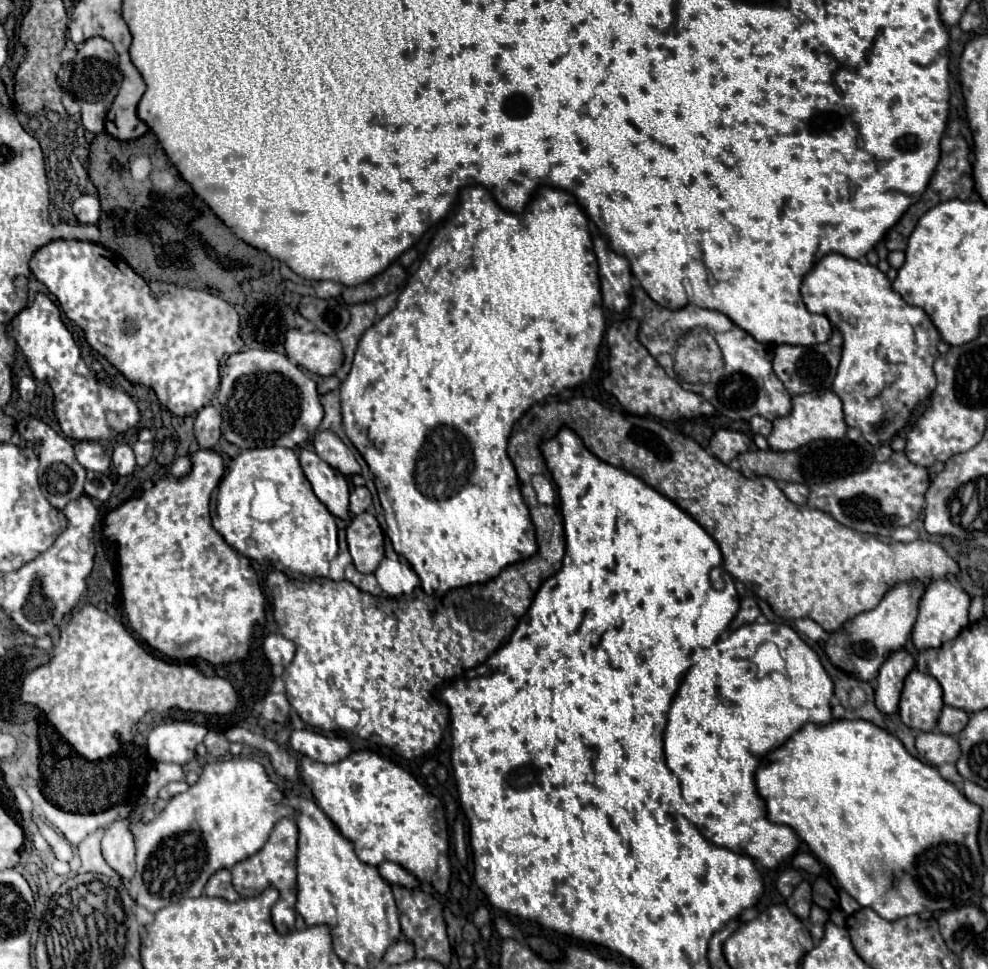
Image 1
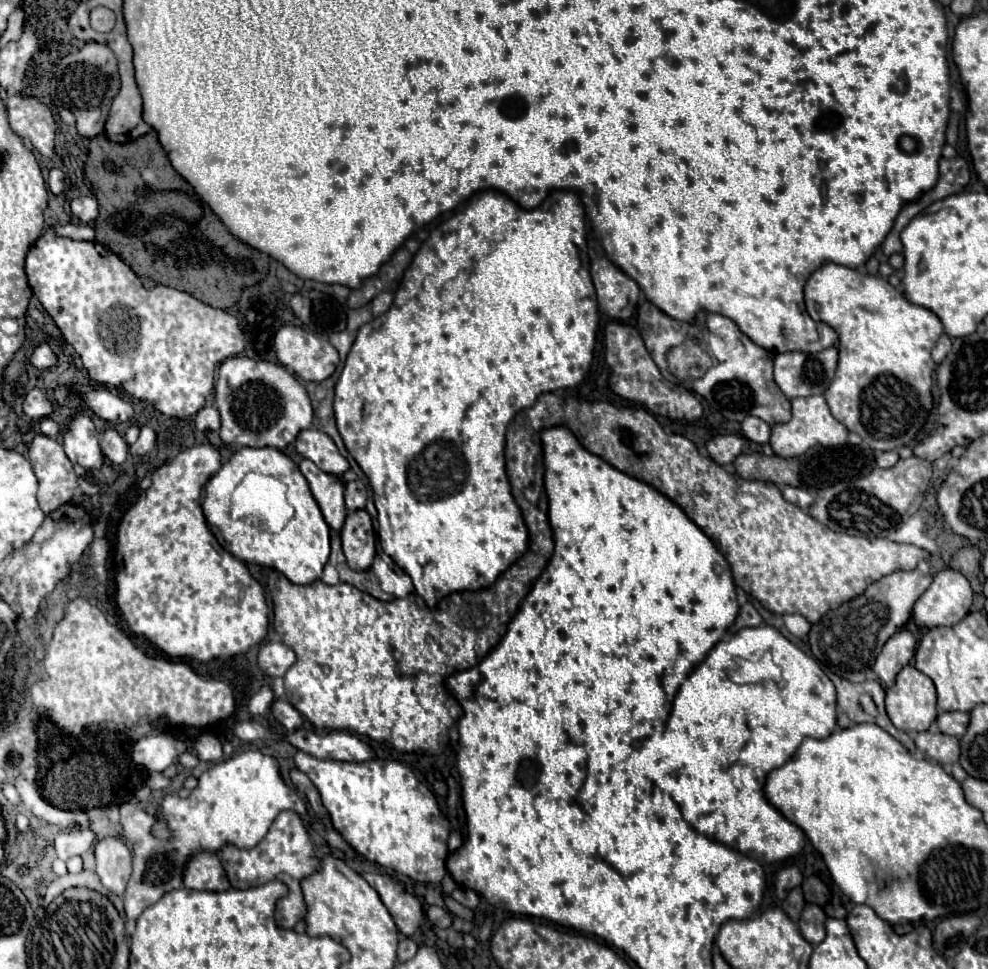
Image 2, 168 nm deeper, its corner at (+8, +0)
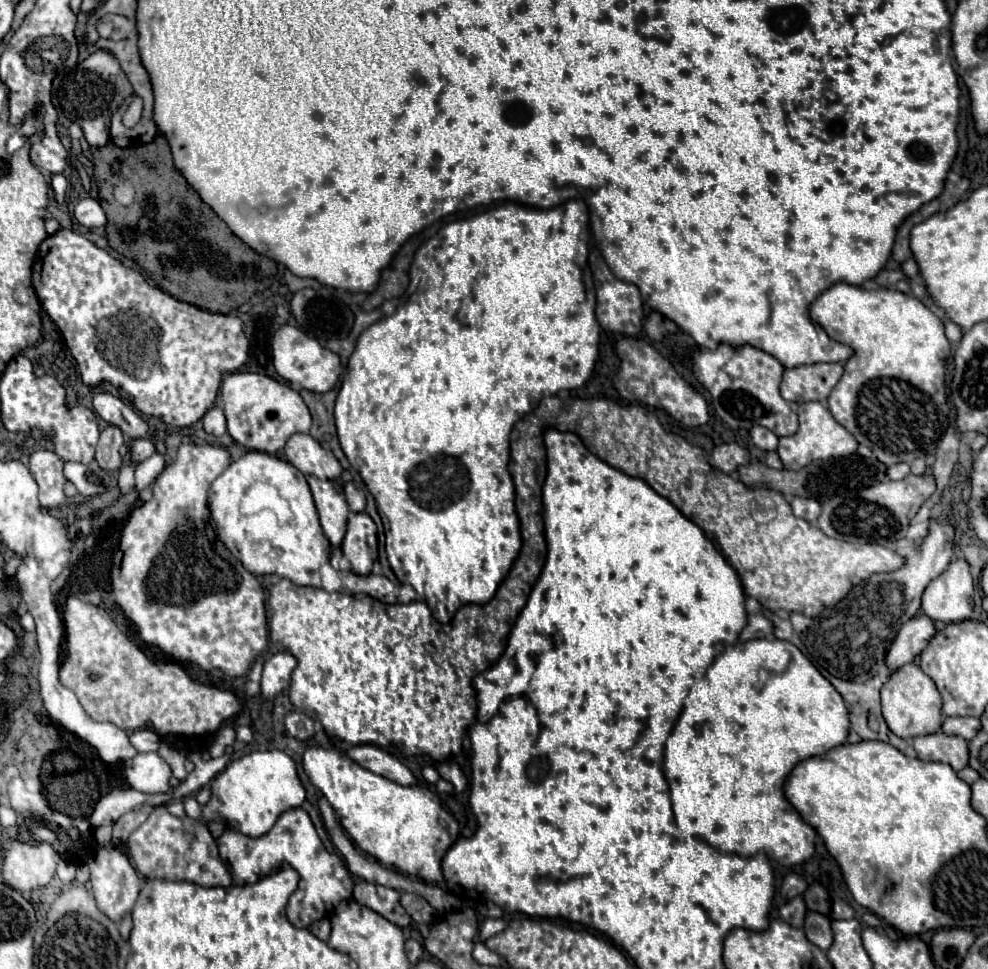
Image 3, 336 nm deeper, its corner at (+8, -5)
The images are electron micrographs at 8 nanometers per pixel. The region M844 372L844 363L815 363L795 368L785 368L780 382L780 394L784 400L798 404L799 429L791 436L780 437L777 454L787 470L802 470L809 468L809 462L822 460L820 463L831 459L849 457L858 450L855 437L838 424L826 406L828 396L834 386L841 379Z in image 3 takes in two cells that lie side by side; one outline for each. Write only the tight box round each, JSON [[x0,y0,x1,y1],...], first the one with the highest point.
[[780,363,844,403],[776,401,858,470]]

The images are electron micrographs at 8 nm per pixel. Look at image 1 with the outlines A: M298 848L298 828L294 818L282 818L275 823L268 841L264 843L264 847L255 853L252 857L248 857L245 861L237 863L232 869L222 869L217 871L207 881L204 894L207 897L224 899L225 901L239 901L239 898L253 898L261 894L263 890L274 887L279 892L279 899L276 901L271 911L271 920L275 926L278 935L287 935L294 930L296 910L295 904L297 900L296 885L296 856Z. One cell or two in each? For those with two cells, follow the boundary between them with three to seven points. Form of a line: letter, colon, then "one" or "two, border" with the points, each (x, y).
A: two, border (230, 870), (231, 884), (240, 897)

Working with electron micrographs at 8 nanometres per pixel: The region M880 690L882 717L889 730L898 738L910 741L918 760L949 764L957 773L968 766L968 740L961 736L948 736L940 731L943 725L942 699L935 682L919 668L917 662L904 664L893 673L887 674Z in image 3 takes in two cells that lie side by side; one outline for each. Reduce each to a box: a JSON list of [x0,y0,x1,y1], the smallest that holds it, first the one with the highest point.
[[880,662,943,741],[910,731,968,773]]

